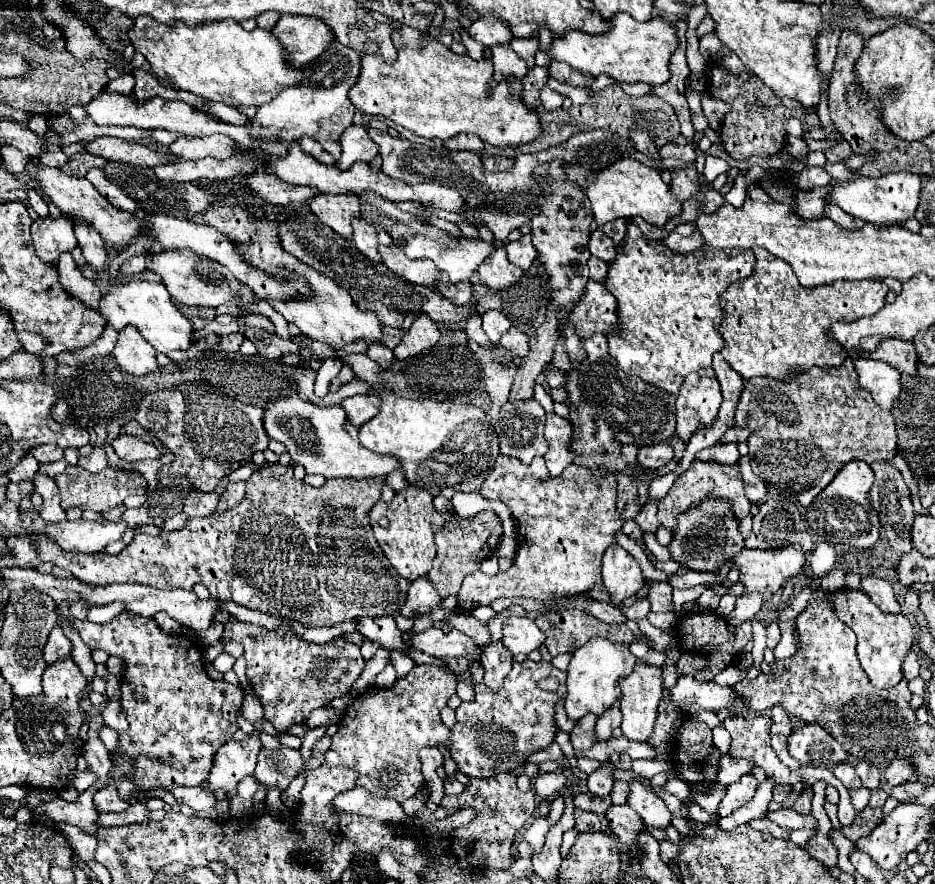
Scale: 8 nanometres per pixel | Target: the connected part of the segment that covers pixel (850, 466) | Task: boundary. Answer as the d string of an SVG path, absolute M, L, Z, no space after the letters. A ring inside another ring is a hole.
M854 459L846 463L832 483L820 491L820 495L812 501L812 505L806 511L806 521L812 531L816 531L822 539L828 543L842 543L856 549L872 547L878 541L878 515L876 509L872 509L870 503L870 489L874 485L874 471L868 463Z

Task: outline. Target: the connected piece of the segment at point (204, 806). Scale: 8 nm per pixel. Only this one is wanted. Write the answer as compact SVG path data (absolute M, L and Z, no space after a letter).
M200 785L198 787L174 787L174 789L170 789L170 793L180 803L186 803L194 811L214 811L218 805L218 799L214 797L214 793L206 791Z

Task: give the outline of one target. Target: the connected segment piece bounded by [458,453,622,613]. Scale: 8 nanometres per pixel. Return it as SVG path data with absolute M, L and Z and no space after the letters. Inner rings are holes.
M500 453L480 493L486 499L500 499L510 507L518 523L516 541L520 547L506 573L490 577L474 571L464 577L464 591L460 591L458 599L460 613L478 605L490 605L498 597L528 597L552 603L554 599L584 593L602 583L602 555L616 541L614 533L622 527L622 517L616 511L616 475L592 479L584 467L572 463L562 475L552 477L540 455L530 465L524 465Z

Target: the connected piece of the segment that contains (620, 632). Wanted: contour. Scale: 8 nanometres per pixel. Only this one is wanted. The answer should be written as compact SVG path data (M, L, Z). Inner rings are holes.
M574 607L558 609L556 613L544 613L536 619L536 625L546 633L546 647L552 657L556 657L560 653L574 653L578 647L582 647L588 639L592 639L596 635L604 637L612 643L628 643L630 645L634 641L634 633L626 625L608 625L608 623L600 621L598 617L594 617L586 611L574 609Z

